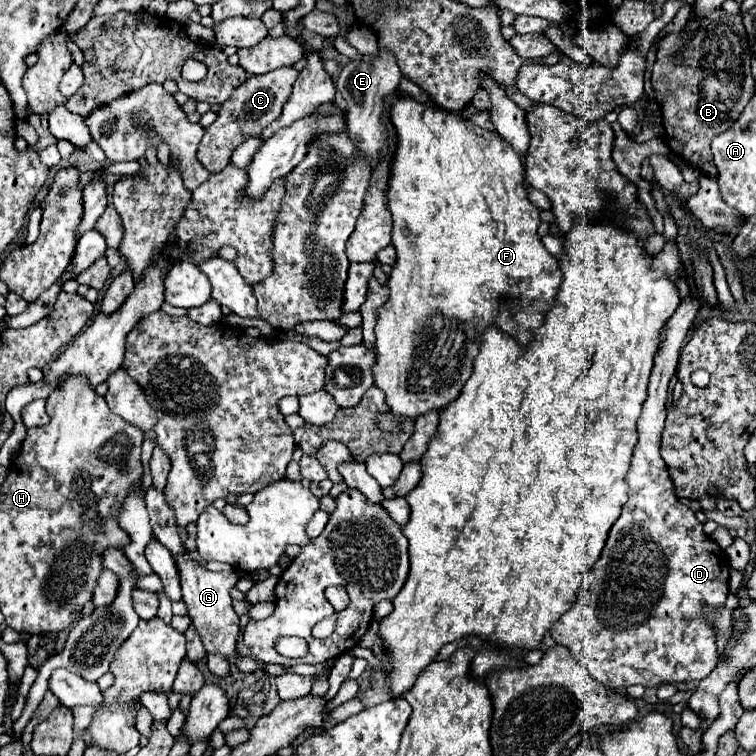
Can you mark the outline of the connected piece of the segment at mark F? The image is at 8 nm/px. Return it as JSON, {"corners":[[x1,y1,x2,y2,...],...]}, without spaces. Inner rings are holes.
{"corners":[[409,97,395,101,391,109,391,121,399,135,399,145,395,151,395,161,393,161,393,171,391,171,391,181,389,181,389,191,387,191,389,211,393,215,393,245,397,249,397,263,393,265,391,275,389,275,389,285,387,285,391,291,389,301,379,309,379,323,375,327,377,363,375,363,373,373,375,373,375,385,381,391,385,391,385,399,389,405,389,413,379,415,379,427,393,433,397,431,399,419,403,417,415,419,421,413,447,407,451,401,455,401,455,397,459,397,465,381,473,373,473,361,479,353,481,337,487,327,499,327,503,333,515,337,521,345,529,345,535,339,533,331,543,325,547,313,551,311,551,305,555,303,555,297,561,285,561,269,559,269,559,261,551,257,551,253,543,247,537,235,539,209,527,199,521,159,507,141,503,141,497,133,491,133,473,125,469,119,461,119,443,109,417,103,415,99,409,99]]}

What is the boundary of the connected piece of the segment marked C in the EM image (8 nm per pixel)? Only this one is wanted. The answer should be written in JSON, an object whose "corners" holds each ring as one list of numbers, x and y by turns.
{"corners":[[279,67,275,71,269,71,265,75,253,75,243,85,239,85,231,99,221,105,221,111,217,113,217,121,205,129,205,137,199,143,199,161,213,173,227,167,229,157,233,149,249,135,259,135,271,121,275,121,281,115,281,109,285,101,291,95,293,83,299,77,299,69,295,67]]}

